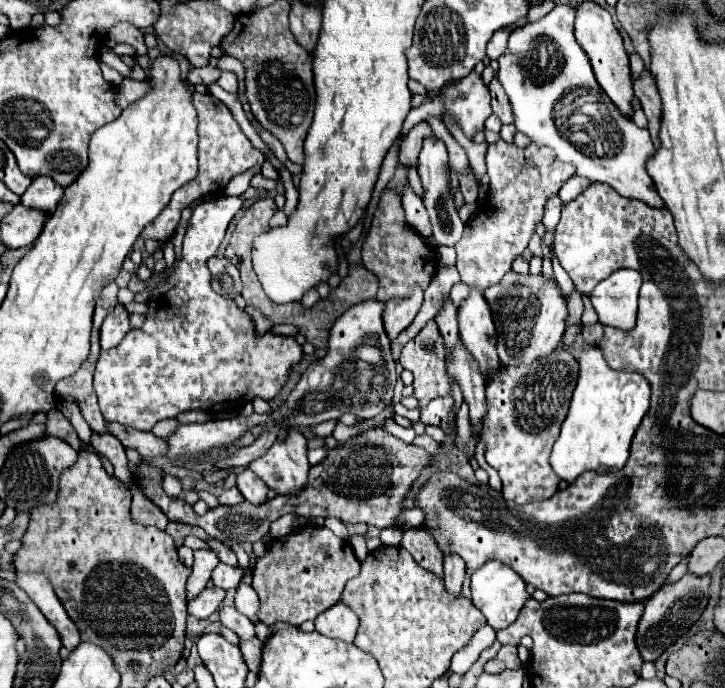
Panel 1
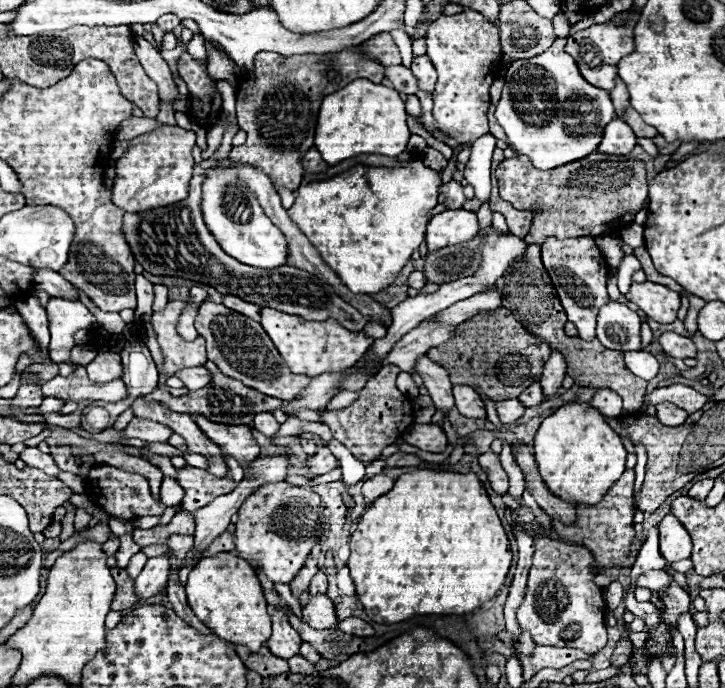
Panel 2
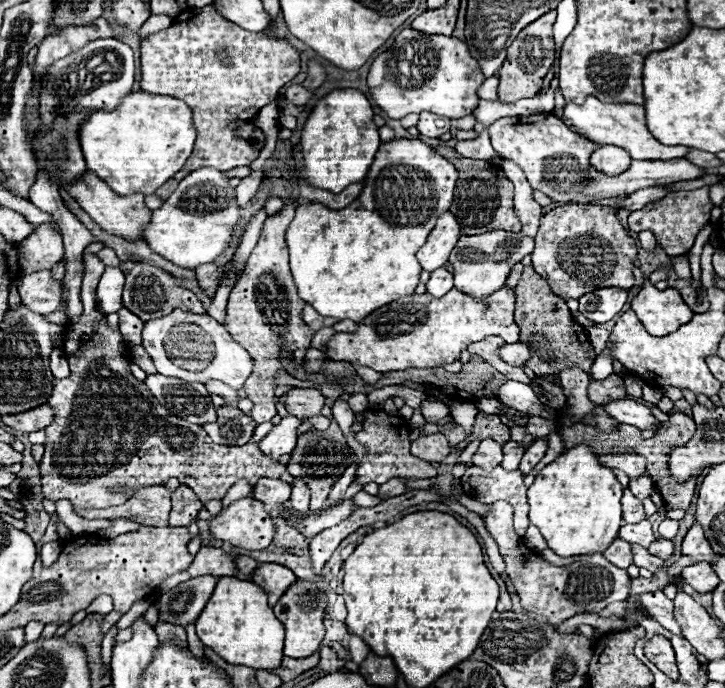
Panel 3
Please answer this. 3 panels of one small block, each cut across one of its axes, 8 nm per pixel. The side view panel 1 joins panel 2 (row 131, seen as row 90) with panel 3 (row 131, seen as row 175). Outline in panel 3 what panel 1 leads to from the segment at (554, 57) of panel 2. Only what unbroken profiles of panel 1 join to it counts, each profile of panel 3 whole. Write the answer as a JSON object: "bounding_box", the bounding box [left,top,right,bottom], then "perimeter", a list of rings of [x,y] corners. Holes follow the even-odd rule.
{"bounding_box":[560,96,688,160],"perimeter":[[[588,96],[584,104],[576,106],[572,102],[566,102],[560,110],[562,120],[570,120],[570,124],[590,142],[594,144],[614,144],[624,146],[624,150],[630,152],[634,160],[672,160],[672,158],[684,158],[688,152],[688,146],[664,146],[648,134],[646,122],[644,122],[644,108],[638,104],[620,104],[620,102],[600,102],[596,96]]]}

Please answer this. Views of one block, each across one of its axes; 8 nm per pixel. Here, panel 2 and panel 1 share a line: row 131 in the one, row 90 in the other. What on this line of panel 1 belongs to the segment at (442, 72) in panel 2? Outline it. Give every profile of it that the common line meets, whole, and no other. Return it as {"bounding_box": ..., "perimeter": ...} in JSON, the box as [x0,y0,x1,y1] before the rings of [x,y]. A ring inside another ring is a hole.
{"bounding_box":[438,72,492,140],"perimeter":[[[470,72],[468,76],[464,76],[464,80],[446,84],[438,96],[444,102],[442,114],[452,116],[452,120],[464,130],[468,140],[484,130],[484,122],[492,114],[492,108],[488,86],[484,84],[480,74]]]}

